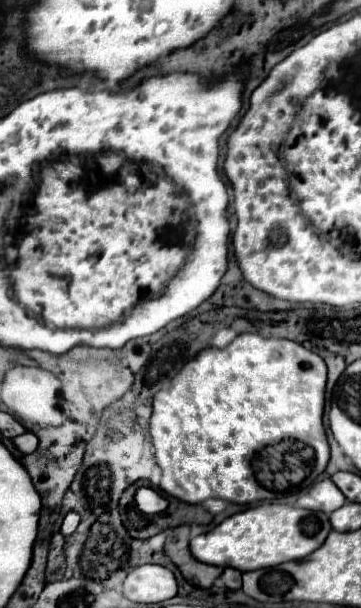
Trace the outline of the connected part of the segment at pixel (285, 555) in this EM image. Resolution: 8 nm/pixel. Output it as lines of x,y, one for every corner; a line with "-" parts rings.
260,504
254,508
246,508
220,522
214,530
192,538
190,550
200,562
222,568
230,566
240,572
248,572
306,558
322,546
330,530
332,526
328,514
324,512
312,512
286,504

